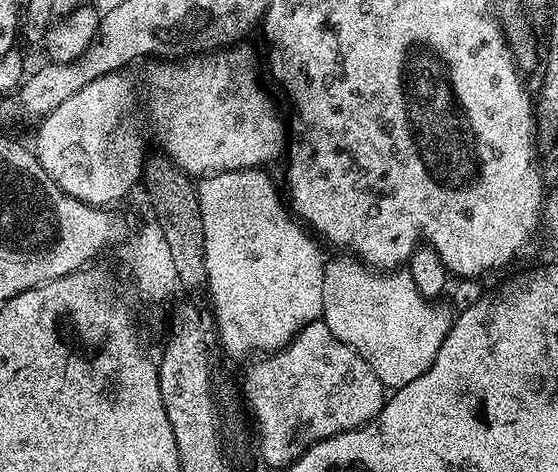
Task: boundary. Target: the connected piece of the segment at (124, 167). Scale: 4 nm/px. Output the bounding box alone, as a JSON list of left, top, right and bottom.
[33,72,143,208]

